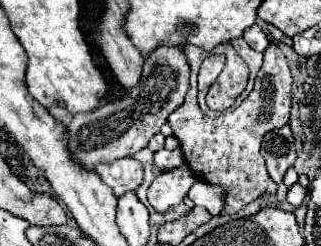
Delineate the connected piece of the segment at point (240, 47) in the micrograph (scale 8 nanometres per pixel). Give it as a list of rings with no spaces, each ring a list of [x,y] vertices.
[[[234,38],[232,40],[232,46],[234,46],[234,50],[242,56],[242,60],[248,64],[248,68],[250,68],[250,78],[248,78],[248,86],[246,86],[246,90],[236,98],[235,103],[230,108],[230,111],[234,110],[240,105],[240,102],[250,94],[250,90],[252,90],[252,86],[254,86],[254,78],[256,78],[256,72],[260,70],[260,64],[262,64],[262,52],[256,52],[256,50],[252,50],[246,42],[244,42],[244,38]]]

